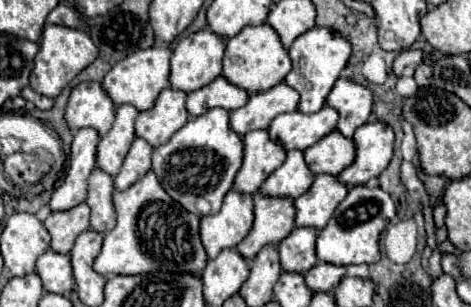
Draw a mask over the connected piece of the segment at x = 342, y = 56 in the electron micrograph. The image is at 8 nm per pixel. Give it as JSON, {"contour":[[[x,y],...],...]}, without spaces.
{"contour":[[[316,26],[294,40],[294,44],[288,50],[290,60],[292,60],[292,70],[284,82],[300,92],[300,104],[302,104],[304,114],[318,112],[324,106],[326,96],[330,94],[334,82],[338,80],[342,68],[346,66],[350,58],[350,52],[352,52],[350,40],[346,40],[340,32],[334,32],[330,28]]]}

